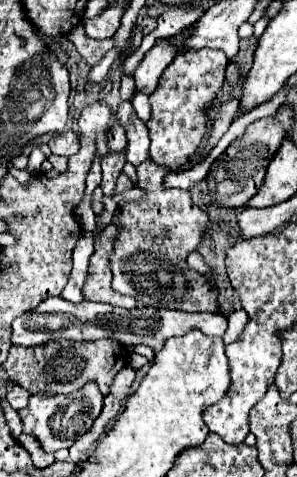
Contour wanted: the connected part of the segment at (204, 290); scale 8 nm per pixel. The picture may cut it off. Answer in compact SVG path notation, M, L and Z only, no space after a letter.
M230 98L222 104L220 116L222 120L212 122L212 132L208 142L204 144L202 152L194 156L188 164L180 168L166 168L150 158L136 166L138 174L138 188L144 190L144 198L136 202L120 202L118 210L114 212L114 226L120 230L120 234L114 240L114 250L110 254L110 270L112 270L112 288L120 294L132 296L142 306L152 308L170 308L170 310L182 310L182 312L212 312L212 314L226 314L226 310L218 304L218 290L212 286L212 282L198 282L198 272L186 266L186 258L192 250L198 248L202 242L202 234L208 230L210 220L204 210L192 204L190 192L180 188L164 188L162 180L170 172L182 172L192 166L196 166L202 158L210 154L210 150L218 144L218 140L224 136L224 132L230 128L234 114L238 112L236 98Z

